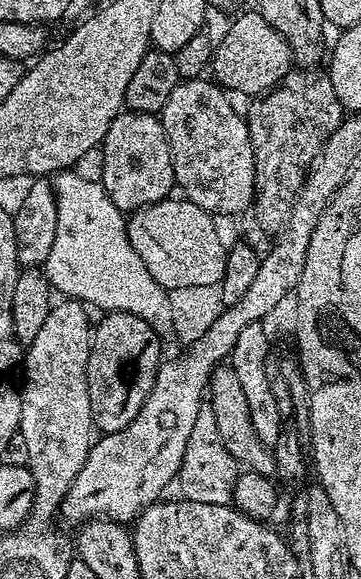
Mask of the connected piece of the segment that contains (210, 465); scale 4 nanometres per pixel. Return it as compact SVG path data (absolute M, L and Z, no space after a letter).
M205 401L198 408L196 422L193 423L192 434L189 435L185 456L179 468L177 487L179 485L182 491L180 494L184 500L189 502L228 505L232 502L232 493L240 472L241 467L221 440L211 404Z

